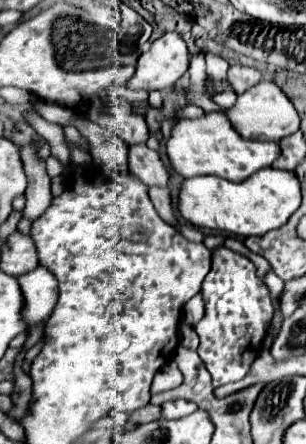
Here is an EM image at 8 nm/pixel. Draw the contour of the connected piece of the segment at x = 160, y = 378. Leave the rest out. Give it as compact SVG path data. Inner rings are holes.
M174 361L166 363L166 367L162 367L154 381L152 381L152 393L160 393L160 391L168 391L168 389L176 389L182 385L182 373L178 369L178 365Z

